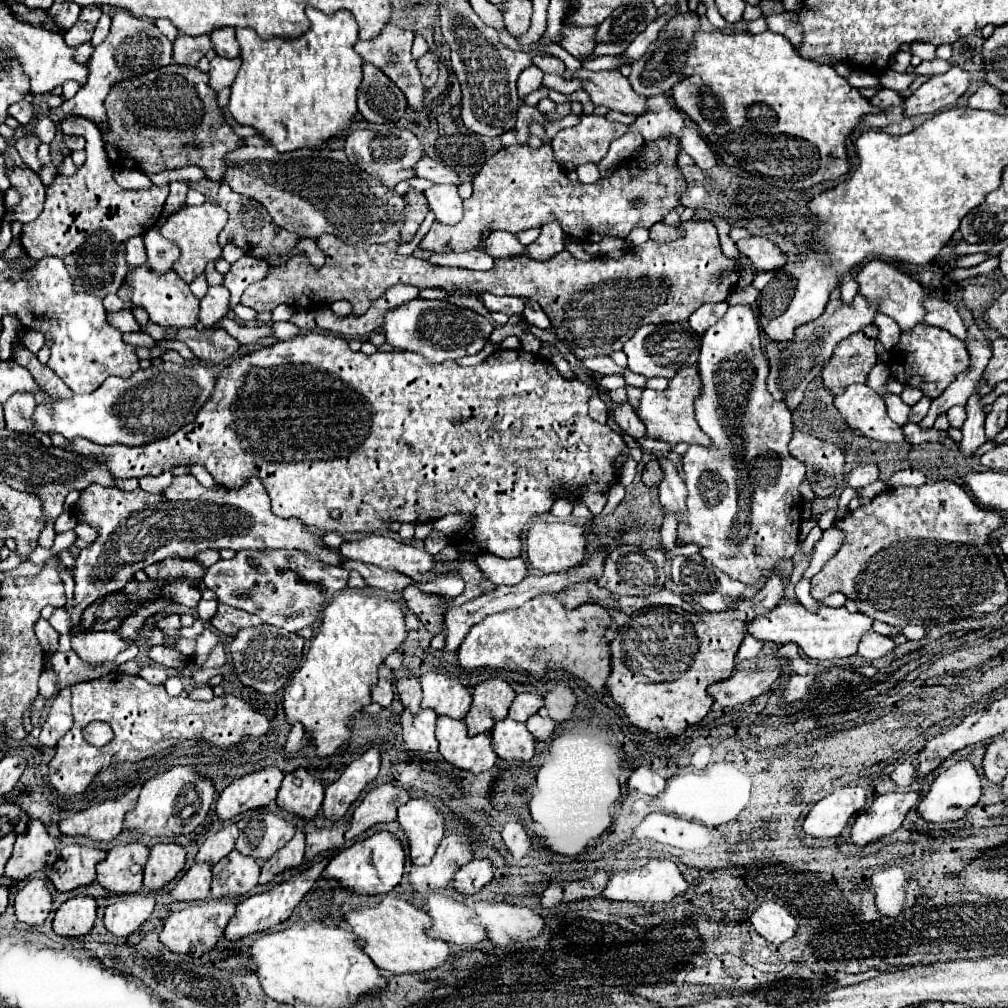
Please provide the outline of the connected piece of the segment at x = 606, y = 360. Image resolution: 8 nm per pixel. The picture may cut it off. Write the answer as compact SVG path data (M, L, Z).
M602 356L602 358L588 358L586 362L582 360L580 364L582 364L582 368L592 370L592 372L600 372L600 374L622 374L622 372L624 372L624 368L616 366L616 364L612 362L612 358L610 358L610 356Z

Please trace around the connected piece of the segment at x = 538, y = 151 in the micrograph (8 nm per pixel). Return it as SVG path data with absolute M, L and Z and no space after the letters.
M662 136L654 144L646 142L646 146L658 152L656 162L620 164L608 178L600 178L594 184L570 182L560 166L556 166L550 144L542 144L540 148L516 144L504 148L476 174L474 194L464 200L464 218L456 226L434 222L418 248L428 252L464 252L480 244L484 228L520 232L542 228L548 222L558 222L568 238L578 238L580 242L600 242L604 236L626 238L632 228L648 230L680 206L686 182L676 164L680 152L676 136Z

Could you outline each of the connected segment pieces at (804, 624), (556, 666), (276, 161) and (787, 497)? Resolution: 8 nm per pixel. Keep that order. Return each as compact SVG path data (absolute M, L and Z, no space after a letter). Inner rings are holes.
M780 600L780 604L774 608L774 610L770 610L766 616L760 616L760 618L756 618L754 622L750 622L748 624L748 632L754 636L754 638L758 638L758 640L762 640L762 642L766 642L766 640L770 640L770 642L776 642L776 644L798 644L800 648L802 648L802 652L808 656L808 658L812 658L812 660L822 660L822 662L832 662L832 660L838 660L838 658L848 658L848 656L854 656L856 652L858 652L858 644L860 644L860 640L862 640L862 636L864 634L868 634L868 632L872 632L872 618L868 618L868 616L864 616L864 614L860 614L860 612L848 612L846 608L820 608L820 612L818 614L812 614L812 612L808 612L804 606L800 606L796 600Z
M536 596L528 600L520 608L510 608L506 612L490 614L484 618L484 622L472 626L464 642L460 644L458 650L458 662L464 672L472 672L478 668L502 668L508 672L518 672L532 676L534 680L544 680L550 678L554 672L568 672L580 680L584 680L588 686L592 686L598 692L606 690L606 680L612 672L610 668L610 640L606 638L606 630L612 628L612 618L606 608L600 604L584 604L576 610L570 610L562 604L560 598L556 596Z
M242 146L238 150L228 152L224 156L226 162L226 174L222 176L222 184L228 184L234 192L248 196L256 202L260 202L272 216L274 224L296 232L304 238L320 238L322 234L338 236L340 240L348 244L368 242L368 244L400 244L400 230L404 226L404 210L406 200L398 196L392 188L384 186L380 178L366 174L356 164L350 164L344 150L330 150L330 148L318 148L318 150L294 150L280 154L274 146Z
M730 306L728 312L706 330L702 336L698 370L702 378L702 396L696 400L696 420L714 446L704 448L692 444L682 458L688 510L684 520L678 522L678 538L684 544L698 544L700 554L730 578L754 586L760 578L768 576L782 558L792 558L796 552L804 502L798 494L798 486L804 480L806 470L796 458L776 456L788 454L792 414L766 390L768 360L760 350L760 326L750 306Z

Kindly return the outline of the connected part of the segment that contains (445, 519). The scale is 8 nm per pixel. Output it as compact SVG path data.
M446 514L440 520L436 520L432 526L434 526L434 530L440 530L444 534L452 534L452 532L464 528L464 524L470 520L472 518L468 514Z

